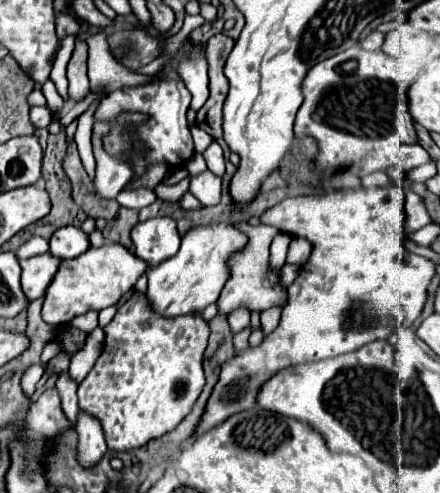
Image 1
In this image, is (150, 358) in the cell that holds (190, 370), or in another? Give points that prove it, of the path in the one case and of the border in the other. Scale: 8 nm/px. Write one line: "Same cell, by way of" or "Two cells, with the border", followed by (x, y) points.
Same cell, by way of (193, 365)

